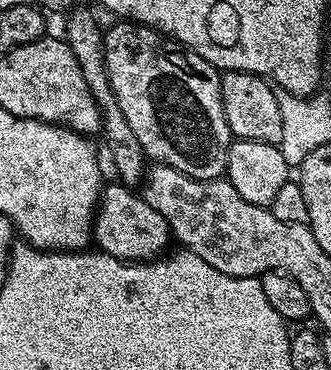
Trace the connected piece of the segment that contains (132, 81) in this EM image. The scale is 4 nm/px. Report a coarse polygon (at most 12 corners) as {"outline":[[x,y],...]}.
{"outline":[[136,21],[104,30],[146,158],[224,178],[221,73]]}

